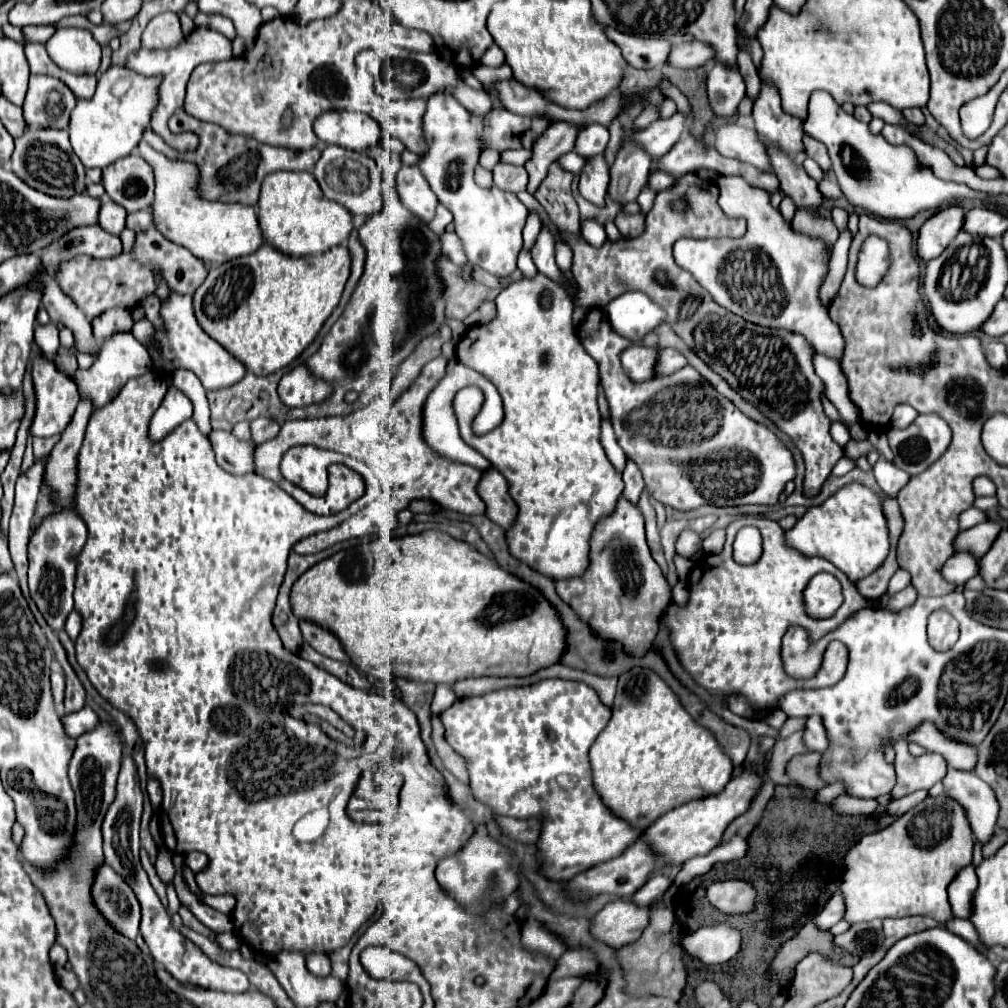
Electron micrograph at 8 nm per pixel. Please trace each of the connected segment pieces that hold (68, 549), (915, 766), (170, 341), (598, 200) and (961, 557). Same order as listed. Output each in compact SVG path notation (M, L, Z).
M63 510L51 518L47 518L41 528L31 536L29 542L29 590L31 598L41 610L47 624L61 632L67 620L67 614L73 610L73 586L75 586L75 570L77 570L77 554L85 546L87 528L83 520L73 510Z
M895 740L893 750L897 754L897 784L891 790L893 798L903 798L915 790L929 790L933 784L941 782L949 770L941 754L925 752L919 758L911 756L905 740Z
M173 292L169 296L169 300L163 302L161 316L165 320L165 330L155 334L155 338L161 344L161 354L157 354L155 350L149 350L149 354L153 358L153 368L159 376L167 378L177 368L187 368L187 370L193 370L197 374L197 378L201 380L201 384L207 390L217 390L217 388L223 388L223 386L237 384L247 374L245 364L239 362L233 354L229 354L211 336L207 336L203 332L203 328L197 324L197 318L193 314L193 306L189 302L189 296L177 296Z
M601 154L601 156L587 158L579 180L581 196L597 206L603 206L607 186L609 186L609 166L605 162L605 156Z
M957 552L953 554L943 568L943 576L949 582L955 584L965 584L969 578L979 574L979 558L973 552Z

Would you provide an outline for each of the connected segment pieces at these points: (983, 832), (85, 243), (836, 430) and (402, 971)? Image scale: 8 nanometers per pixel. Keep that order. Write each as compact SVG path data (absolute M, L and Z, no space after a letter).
M955 768L949 770L943 784L945 794L953 796L953 800L965 806L977 842L987 844L995 834L999 818L999 802L995 792L973 772L957 772Z
M99 224L77 226L45 248L45 252L41 254L41 266L51 276L57 276L59 266L79 254L85 254L91 258L119 256L121 254L121 240L119 240L119 236L105 232Z
M833 422L831 424L831 436L833 436L833 440L841 446L841 448L845 448L845 444L849 442L849 432L847 432L847 428L841 424L841 422Z
M372 946L361 953L360 961L364 969L373 975L373 978L391 978L391 980L415 982L421 988L423 1000L431 1000L431 1006L434 1007L429 982L425 980L424 976L421 976L417 964L413 964L409 958L397 954L389 948Z

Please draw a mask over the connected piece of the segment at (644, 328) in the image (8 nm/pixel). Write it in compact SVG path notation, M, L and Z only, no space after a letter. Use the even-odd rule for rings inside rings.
M623 292L605 306L615 332L629 340L641 340L649 330L661 326L667 318L665 310L653 302L645 292Z

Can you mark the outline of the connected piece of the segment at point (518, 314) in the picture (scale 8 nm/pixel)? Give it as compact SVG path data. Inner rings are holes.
M537 274L535 278L523 278L521 282L513 282L513 284L509 284L505 290L501 290L501 294L495 298L495 302L497 302L497 318L495 318L493 322L489 322L489 324L473 326L471 330L467 330L465 336L461 338L459 346L457 346L457 358L459 358L465 366L469 366L469 368L481 372L483 376L487 376L487 378L497 386L497 390L499 390L499 394L501 394L501 398L503 398L505 418L503 418L503 422L501 422L495 430L483 434L483 436L473 434L473 432L469 430L469 424L465 424L465 422L459 420L461 438L463 438L471 448L475 448L475 450L481 452L485 458L489 458L491 464L493 464L493 468L495 468L497 472L501 472L501 474L507 478L507 482L509 482L509 494L513 496L513 500L515 500L517 506L519 506L519 518L517 518L519 522L507 532L507 542L509 542L511 554L513 554L517 560L529 564L531 568L537 568L541 574L549 576L551 580L573 578L573 576L579 576L579 574L587 568L587 560L589 560L589 532L593 530L593 524L597 524L597 520L599 520L601 516L607 516L607 512L611 512L611 510L615 508L615 502L617 502L617 498L619 498L621 492L623 492L623 480L621 480L621 476L615 472L615 468L609 464L609 460L607 460L607 456L605 456L605 450L603 450L603 446L601 446L601 442L599 442L599 438L601 438L601 414L599 414L599 408L597 408L597 386L599 386L597 362L585 352L585 348L581 348L581 342L577 340L575 326L573 326L573 308L575 308L573 300L569 298L569 294L567 294L567 290L565 290L563 286L559 286L557 282L549 280L547 276ZM543 290L551 290L551 294L553 294L553 304L551 304L549 310L543 310L543 308L539 306L539 294L541 294Z

